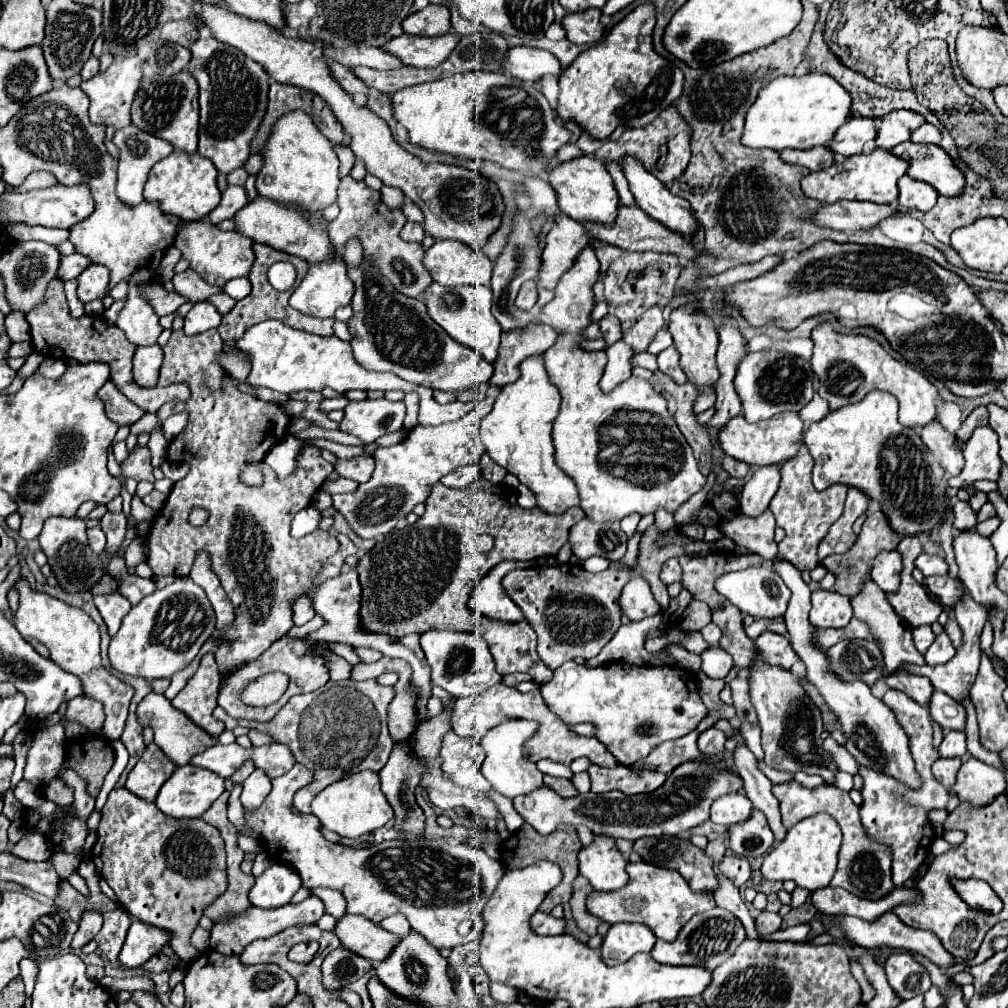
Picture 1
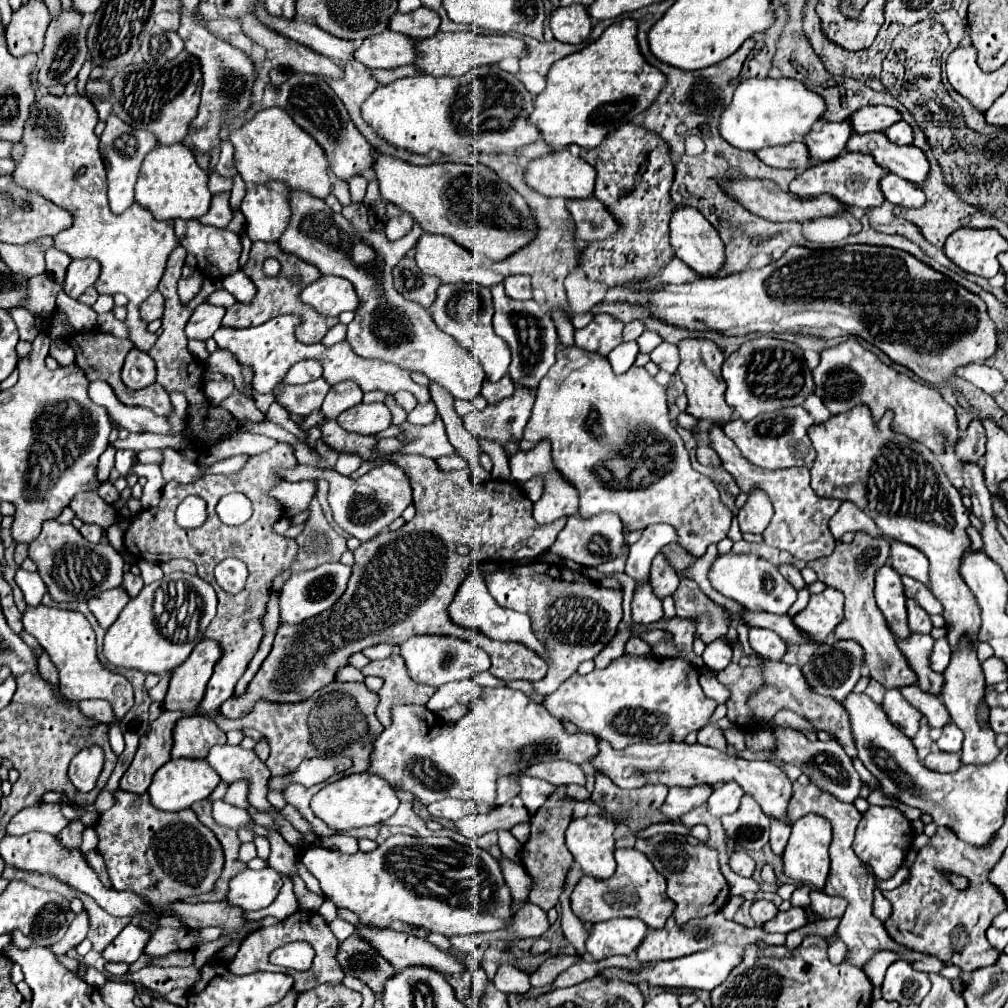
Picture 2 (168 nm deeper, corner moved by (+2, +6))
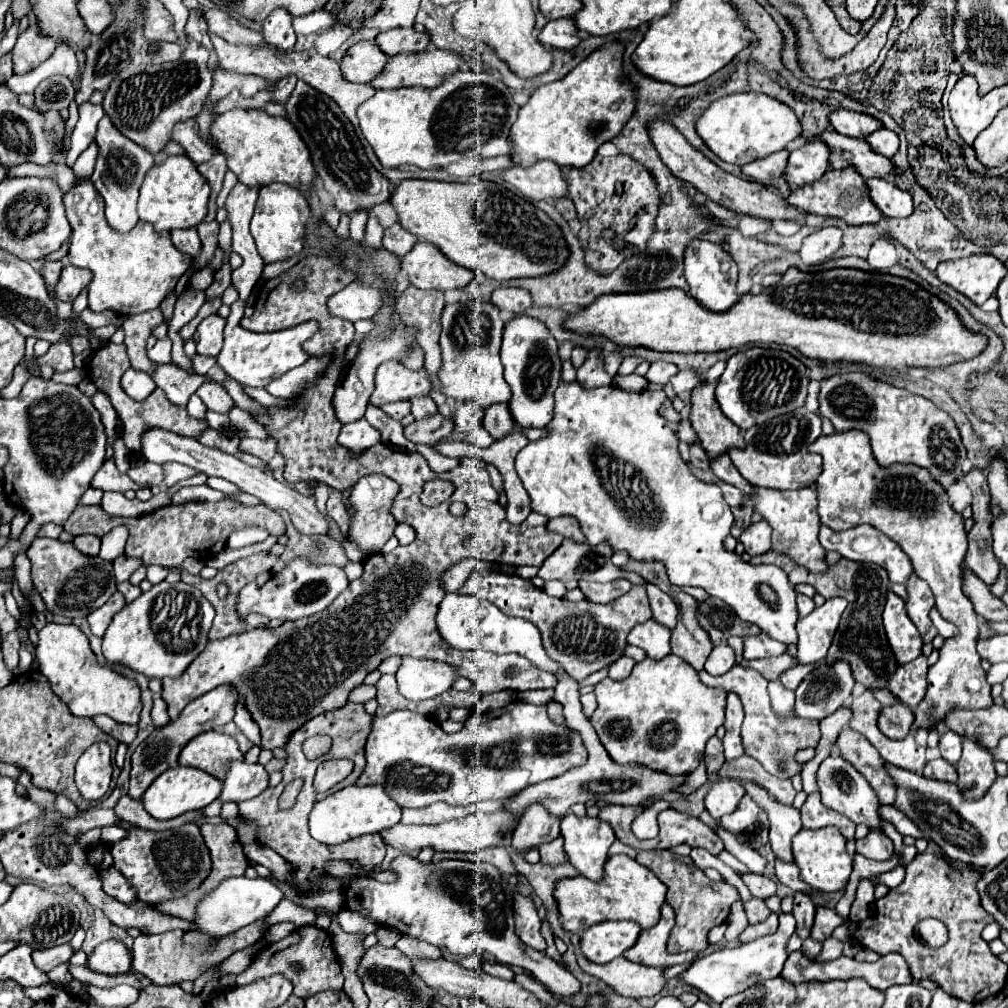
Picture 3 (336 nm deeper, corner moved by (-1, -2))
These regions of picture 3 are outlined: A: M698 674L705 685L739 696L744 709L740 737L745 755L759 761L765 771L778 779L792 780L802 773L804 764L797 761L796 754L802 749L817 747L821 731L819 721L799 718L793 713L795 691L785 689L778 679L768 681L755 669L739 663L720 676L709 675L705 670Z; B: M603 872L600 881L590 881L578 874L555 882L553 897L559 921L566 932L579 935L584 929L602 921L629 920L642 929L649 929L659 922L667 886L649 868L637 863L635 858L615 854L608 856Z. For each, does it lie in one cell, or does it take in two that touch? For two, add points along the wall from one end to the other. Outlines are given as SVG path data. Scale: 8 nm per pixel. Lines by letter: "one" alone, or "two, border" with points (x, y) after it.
A: two, border (768, 681), (766, 688), (771, 701), (770, 708), (779, 716), (795, 716)
B: one

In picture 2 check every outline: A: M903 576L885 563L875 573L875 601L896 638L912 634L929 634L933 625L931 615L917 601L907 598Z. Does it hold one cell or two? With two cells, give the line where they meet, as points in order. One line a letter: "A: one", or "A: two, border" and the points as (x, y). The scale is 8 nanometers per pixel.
A: two, border (907, 598), (905, 601), (906, 624), (910, 633)

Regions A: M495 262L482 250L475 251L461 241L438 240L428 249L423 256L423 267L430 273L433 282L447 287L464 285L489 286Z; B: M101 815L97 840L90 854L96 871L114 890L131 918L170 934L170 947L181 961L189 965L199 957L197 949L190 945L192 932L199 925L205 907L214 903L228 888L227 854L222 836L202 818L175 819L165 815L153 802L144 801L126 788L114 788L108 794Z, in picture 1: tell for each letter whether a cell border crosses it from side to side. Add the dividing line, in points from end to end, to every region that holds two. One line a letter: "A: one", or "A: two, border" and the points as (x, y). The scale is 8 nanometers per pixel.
A: one
B: one

